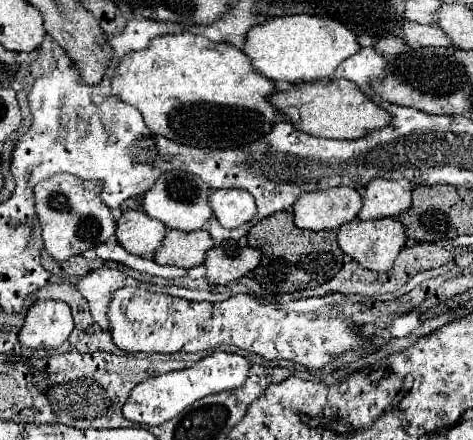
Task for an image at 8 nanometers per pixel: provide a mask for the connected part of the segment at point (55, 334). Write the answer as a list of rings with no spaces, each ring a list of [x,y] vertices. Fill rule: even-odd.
[[[34,301],[18,341],[28,349],[56,349],[72,333],[72,313],[64,301]]]

